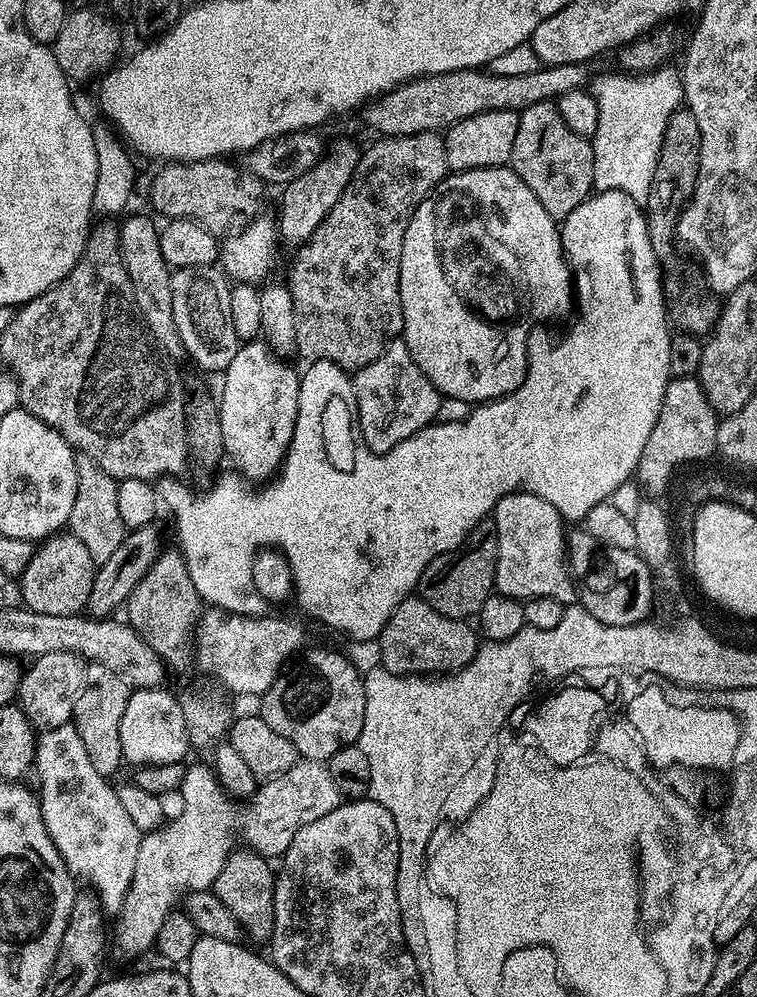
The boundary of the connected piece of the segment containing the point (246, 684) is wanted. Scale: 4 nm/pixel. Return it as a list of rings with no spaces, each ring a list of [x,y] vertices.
[[[214,607],[201,611],[194,637],[195,667],[213,676],[221,689],[229,688],[240,696],[263,697],[285,671],[284,663],[305,647],[304,628],[298,621],[268,615],[243,616]]]

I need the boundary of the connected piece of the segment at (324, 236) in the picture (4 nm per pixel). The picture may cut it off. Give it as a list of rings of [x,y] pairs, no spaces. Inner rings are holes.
[[[423,132],[422,134],[410,134],[409,136],[385,136],[383,138],[377,139],[377,144],[372,144],[367,149],[366,147],[360,153],[360,160],[357,162],[357,168],[354,170],[353,177],[350,178],[349,185],[346,186],[342,192],[342,196],[338,198],[338,202],[335,203],[334,208],[326,214],[326,218],[322,221],[321,225],[318,226],[313,232],[313,236],[309,240],[305,241],[304,244],[301,244],[295,249],[294,254],[296,257],[292,260],[292,269],[288,272],[288,277],[286,277],[286,283],[290,294],[293,296],[294,304],[294,317],[295,317],[295,329],[297,331],[297,346],[296,351],[300,356],[305,356],[305,361],[311,362],[314,360],[332,360],[336,365],[339,366],[341,370],[355,370],[366,366],[370,362],[374,362],[374,358],[378,358],[384,349],[387,348],[388,343],[391,340],[397,339],[404,331],[404,315],[402,314],[402,298],[400,297],[400,263],[402,262],[402,242],[406,238],[406,226],[410,226],[410,218],[414,214],[414,210],[418,210],[418,206],[422,203],[431,192],[433,192],[436,187],[443,182],[445,176],[449,175],[450,169],[448,163],[446,162],[446,146],[444,145],[444,138],[440,132]]]

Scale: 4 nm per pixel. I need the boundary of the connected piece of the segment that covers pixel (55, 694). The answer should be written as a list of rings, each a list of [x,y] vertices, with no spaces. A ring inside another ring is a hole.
[[[54,650],[54,654],[42,654],[29,664],[32,665],[29,668],[27,665],[26,671],[20,677],[18,703],[27,714],[32,727],[43,730],[69,723],[78,702],[78,694],[82,690],[86,667],[84,657],[76,655],[75,652]]]

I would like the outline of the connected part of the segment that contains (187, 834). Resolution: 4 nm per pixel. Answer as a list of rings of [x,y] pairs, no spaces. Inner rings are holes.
[[[297,759],[296,764],[290,766],[290,770],[265,779],[248,801],[233,799],[218,783],[215,771],[205,764],[190,764],[185,769],[183,782],[178,789],[178,797],[184,803],[180,813],[173,820],[171,817],[154,831],[145,832],[140,837],[138,858],[134,858],[136,879],[130,882],[124,905],[115,917],[116,936],[120,939],[121,946],[132,956],[153,951],[164,917],[169,916],[189,893],[211,889],[218,878],[218,870],[222,870],[226,858],[234,850],[236,839],[244,838],[245,845],[265,859],[283,857],[290,846],[290,838],[294,838],[294,834],[298,834],[298,830],[302,830],[306,822],[314,822],[322,818],[322,814],[330,814],[330,810],[334,810],[342,802],[338,786],[334,786],[334,778],[330,778],[327,767],[318,760]]]

